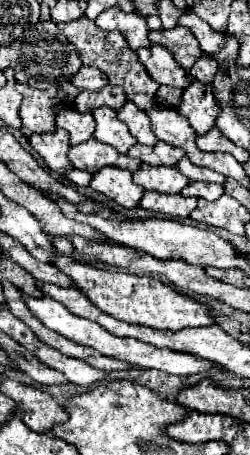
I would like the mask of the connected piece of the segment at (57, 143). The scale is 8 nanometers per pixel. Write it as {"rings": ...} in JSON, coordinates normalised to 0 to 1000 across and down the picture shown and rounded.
{"rings":[[[224,284],[216,292],[128,292],[120,319],[208,376],[256,385],[264,371],[288,371],[288,363],[264,345],[272,327],[280,327],[272,288]]]}

